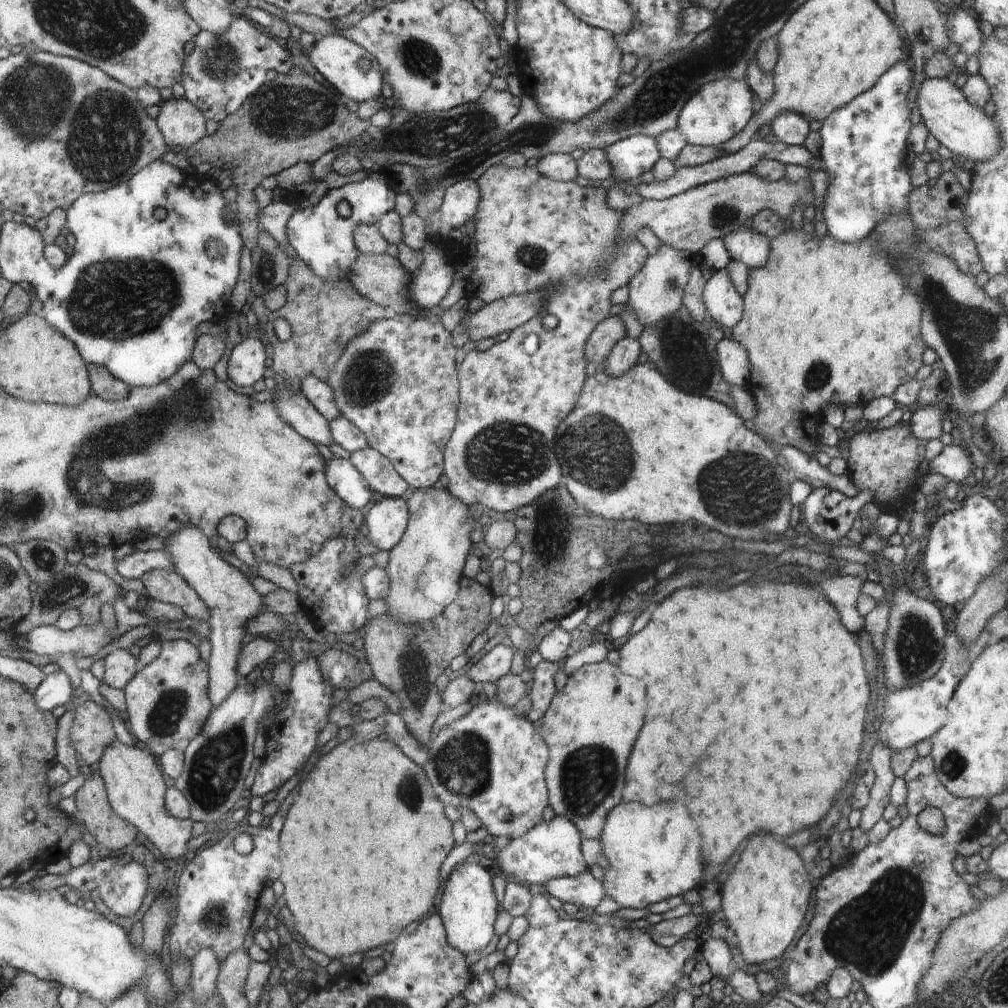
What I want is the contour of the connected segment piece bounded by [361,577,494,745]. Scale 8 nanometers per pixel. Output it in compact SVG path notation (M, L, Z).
M464 577L460 582L458 596L442 614L431 621L405 623L387 612L368 620L362 628L364 653L373 672L372 678L401 698L399 715L416 742L430 744L433 737L432 724L443 702L442 694L436 687L436 678L448 668L454 657L466 653L478 634L485 632L492 620L490 605L493 596L489 586Z

